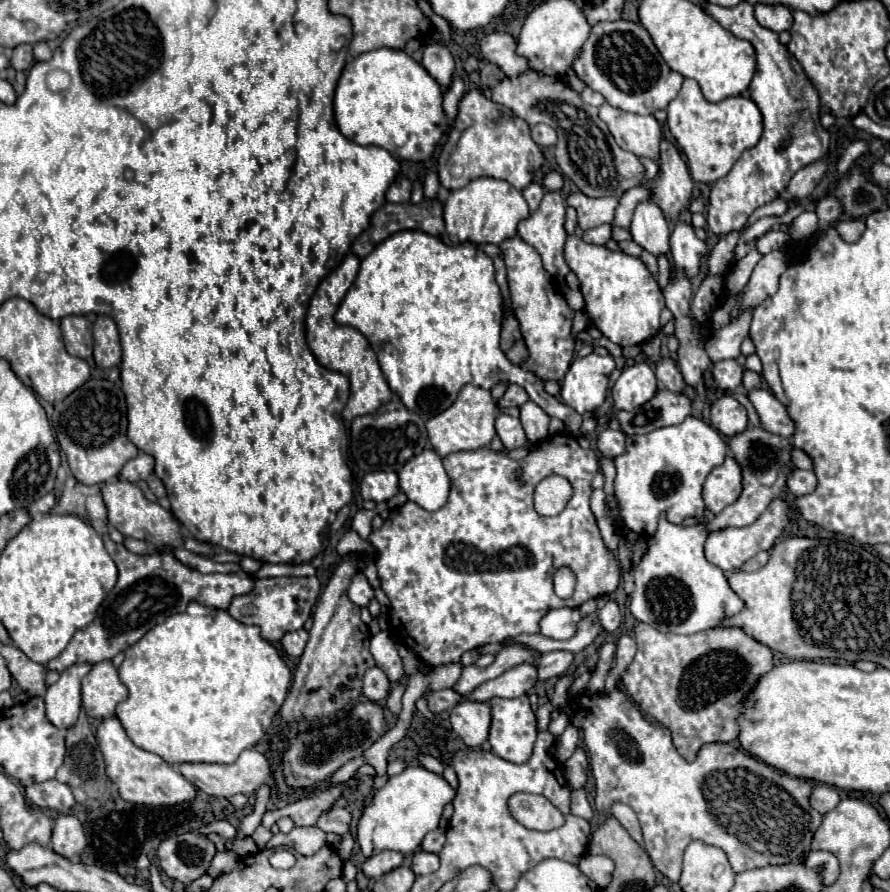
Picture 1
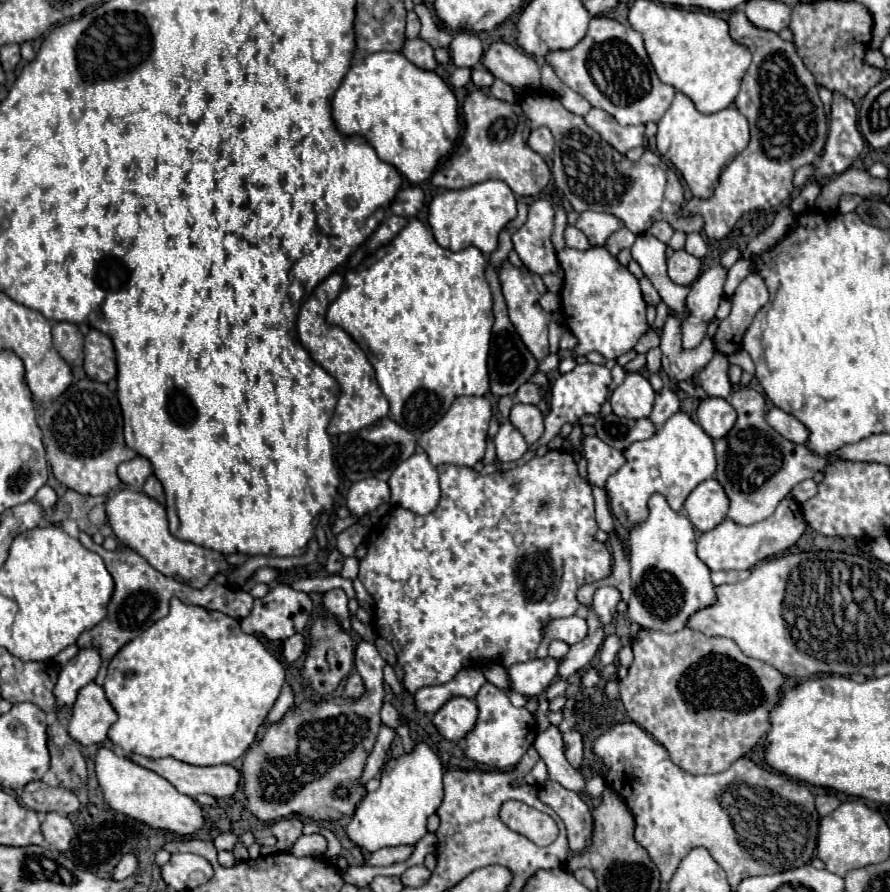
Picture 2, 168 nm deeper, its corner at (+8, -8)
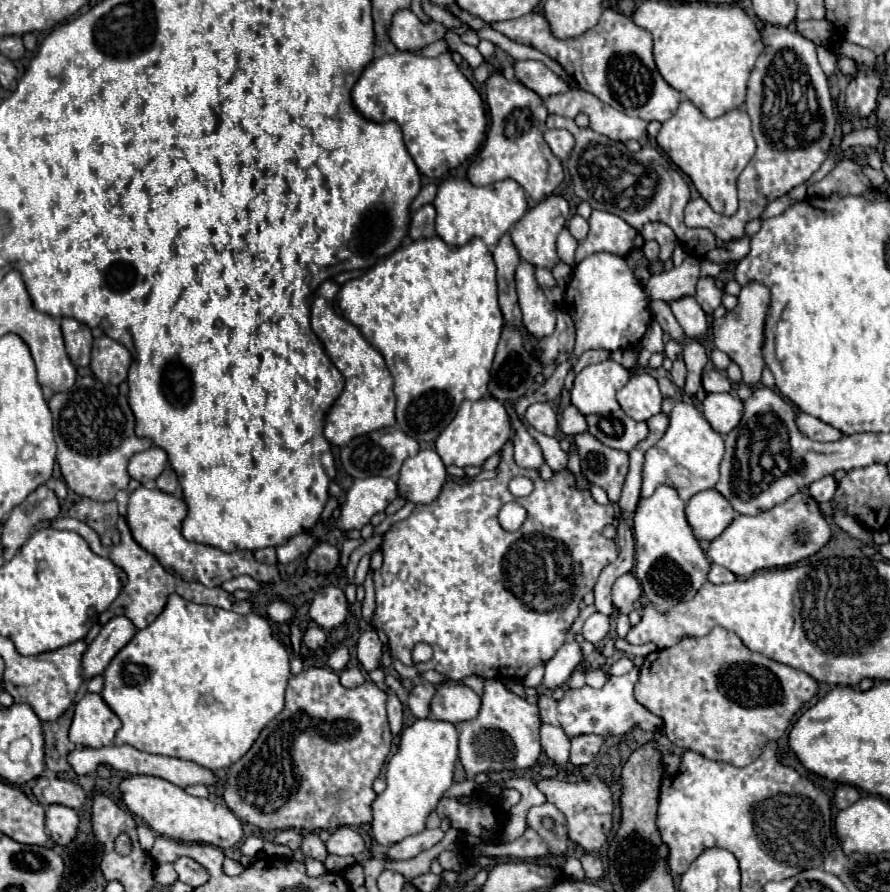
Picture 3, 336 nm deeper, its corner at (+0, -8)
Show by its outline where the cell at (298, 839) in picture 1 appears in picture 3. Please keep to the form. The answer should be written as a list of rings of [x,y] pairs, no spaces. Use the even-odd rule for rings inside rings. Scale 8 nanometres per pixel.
[[[340,827],[326,841],[326,849],[334,855],[360,855],[364,853],[364,839],[356,829]]]

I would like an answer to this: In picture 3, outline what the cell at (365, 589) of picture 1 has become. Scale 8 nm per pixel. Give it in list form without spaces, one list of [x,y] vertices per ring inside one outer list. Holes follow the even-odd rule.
[[[328,585],[320,589],[310,603],[310,617],[322,629],[338,627],[340,623],[344,623],[346,615],[348,615],[348,601],[340,587]]]

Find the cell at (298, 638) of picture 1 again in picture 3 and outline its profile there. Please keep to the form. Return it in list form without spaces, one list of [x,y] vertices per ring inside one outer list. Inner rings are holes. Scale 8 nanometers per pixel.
[[[312,627],[304,633],[304,645],[308,649],[318,649],[326,643],[326,633],[320,629],[320,627]]]

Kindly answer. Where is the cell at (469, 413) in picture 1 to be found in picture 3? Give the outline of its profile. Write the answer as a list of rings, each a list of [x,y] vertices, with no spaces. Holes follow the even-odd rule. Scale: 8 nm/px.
[[[482,397],[478,401],[464,401],[452,419],[452,423],[440,433],[436,439],[436,453],[446,465],[468,467],[468,465],[482,465],[488,457],[498,453],[502,445],[510,439],[510,417],[506,413],[504,403],[496,397]]]

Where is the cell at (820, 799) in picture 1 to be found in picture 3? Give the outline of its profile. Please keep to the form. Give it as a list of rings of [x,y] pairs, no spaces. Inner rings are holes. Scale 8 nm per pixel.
[[[842,785],[834,793],[834,803],[838,809],[850,807],[852,803],[856,803],[856,799],[860,799],[860,789],[852,787],[852,785]]]

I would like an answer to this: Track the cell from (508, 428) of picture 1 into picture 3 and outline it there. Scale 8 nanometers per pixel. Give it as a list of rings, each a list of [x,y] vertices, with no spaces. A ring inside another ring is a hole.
[[[514,421],[514,461],[524,469],[540,469],[544,465],[544,455],[538,441],[526,431],[522,421]]]

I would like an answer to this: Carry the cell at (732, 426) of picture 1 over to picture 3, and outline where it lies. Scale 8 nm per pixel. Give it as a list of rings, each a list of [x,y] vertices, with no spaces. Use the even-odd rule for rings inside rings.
[[[708,393],[702,407],[712,429],[722,435],[732,431],[742,419],[742,401],[732,393]]]

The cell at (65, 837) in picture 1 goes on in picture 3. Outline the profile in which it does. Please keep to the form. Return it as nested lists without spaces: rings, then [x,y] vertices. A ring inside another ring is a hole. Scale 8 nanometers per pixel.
[[[64,805],[48,807],[46,829],[58,845],[68,845],[76,835],[76,827],[78,827],[78,815],[74,809],[64,807]]]

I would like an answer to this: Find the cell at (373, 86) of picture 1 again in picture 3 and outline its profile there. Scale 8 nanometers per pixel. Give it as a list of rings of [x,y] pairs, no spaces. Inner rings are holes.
[[[396,51],[392,55],[384,55],[374,59],[364,73],[360,75],[358,83],[352,89],[352,101],[356,109],[372,121],[396,121],[404,133],[404,145],[414,159],[416,167],[422,175],[430,179],[444,177],[450,169],[456,169],[468,157],[472,157],[484,137],[488,127],[488,117],[484,109],[484,101],[474,85],[460,73],[458,65],[452,61],[452,53],[444,51],[438,57],[420,57],[414,53]]]

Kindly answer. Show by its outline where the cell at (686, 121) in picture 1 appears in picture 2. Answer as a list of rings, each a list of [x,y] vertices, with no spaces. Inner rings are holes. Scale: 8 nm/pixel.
[[[676,91],[670,109],[658,121],[656,141],[660,155],[682,173],[694,197],[706,199],[712,195],[722,169],[748,147],[748,119],[736,107],[726,107],[712,115],[704,115],[694,107],[692,99]]]

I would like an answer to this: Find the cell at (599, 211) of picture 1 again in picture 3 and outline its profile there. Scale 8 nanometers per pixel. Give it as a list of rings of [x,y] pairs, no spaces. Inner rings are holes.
[[[592,211],[588,237],[578,243],[574,261],[580,263],[596,251],[610,251],[612,255],[626,257],[630,251],[641,249],[644,243],[641,234],[618,215],[606,211]]]

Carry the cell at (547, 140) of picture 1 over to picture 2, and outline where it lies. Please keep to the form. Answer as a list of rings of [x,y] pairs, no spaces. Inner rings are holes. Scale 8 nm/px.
[[[538,127],[538,129],[532,129],[528,137],[528,145],[532,151],[540,155],[548,155],[554,149],[554,137],[546,127]]]

